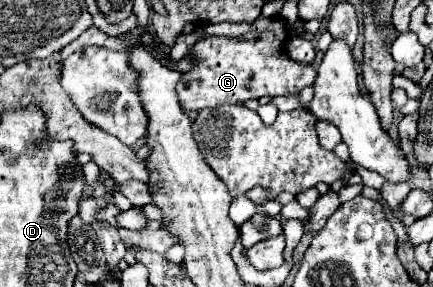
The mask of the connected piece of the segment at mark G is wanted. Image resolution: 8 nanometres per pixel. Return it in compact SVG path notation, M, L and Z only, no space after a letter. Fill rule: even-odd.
M259 16L245 36L205 36L199 40L187 52L187 56L195 58L195 66L181 74L177 82L181 108L199 112L219 104L243 104L249 98L297 94L305 86L311 86L317 70L311 64L299 64L287 56L285 42L289 34L289 26L281 16Z

